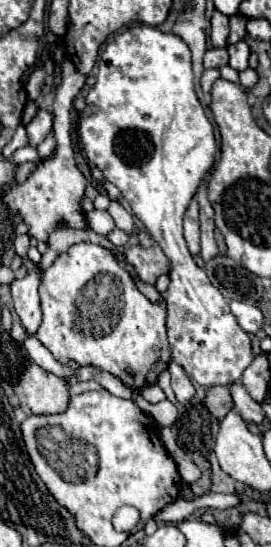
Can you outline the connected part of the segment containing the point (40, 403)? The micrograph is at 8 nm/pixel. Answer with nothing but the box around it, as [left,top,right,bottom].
[16,364,70,414]

